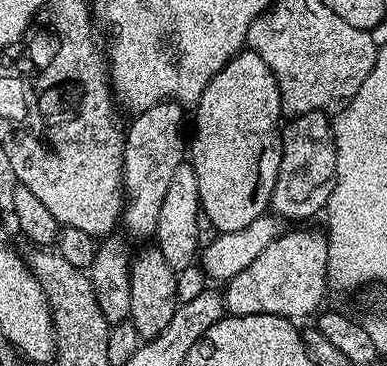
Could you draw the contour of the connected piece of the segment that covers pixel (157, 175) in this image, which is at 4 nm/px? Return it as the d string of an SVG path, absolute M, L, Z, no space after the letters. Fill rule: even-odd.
M156 103L132 116L133 124L125 131L125 148L121 166L123 188L123 224L137 239L156 236L159 209L171 185L171 176L187 155L187 143L181 140L182 104Z

